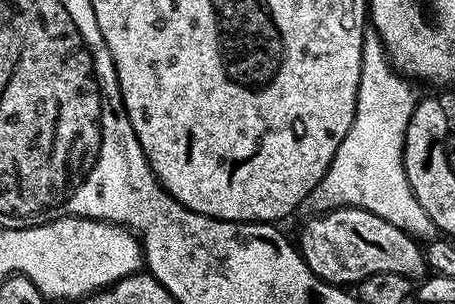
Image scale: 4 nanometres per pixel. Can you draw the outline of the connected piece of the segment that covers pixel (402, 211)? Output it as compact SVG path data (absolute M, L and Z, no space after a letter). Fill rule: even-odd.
M366 34L363 41L359 93L351 129L347 129L347 137L339 141L339 149L335 149L335 157L327 173L323 173L315 189L307 193L303 204L304 210L309 210L309 213L324 213L340 207L358 207L375 213L375 217L383 217L383 221L391 221L391 225L403 229L418 241L428 241L438 234L438 229L431 221L431 217L427 217L427 209L419 205L405 172L405 130L419 102L419 95L413 92L412 86L414 87L414 84L389 62L389 55L378 35Z

